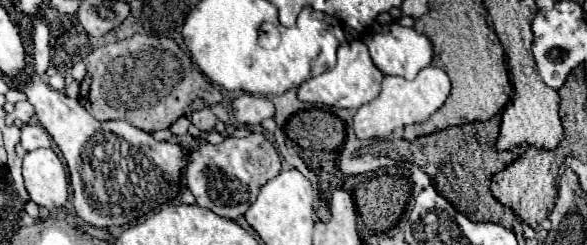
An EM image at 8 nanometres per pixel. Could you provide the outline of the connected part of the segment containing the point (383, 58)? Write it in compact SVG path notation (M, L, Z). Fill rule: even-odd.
M391 23L387 27L383 27L381 31L365 31L361 35L361 39L365 41L375 67L383 75L399 75L405 79L413 79L423 67L427 67L431 63L431 57L433 57L431 41L425 35L417 33L415 29L403 27L399 23Z

